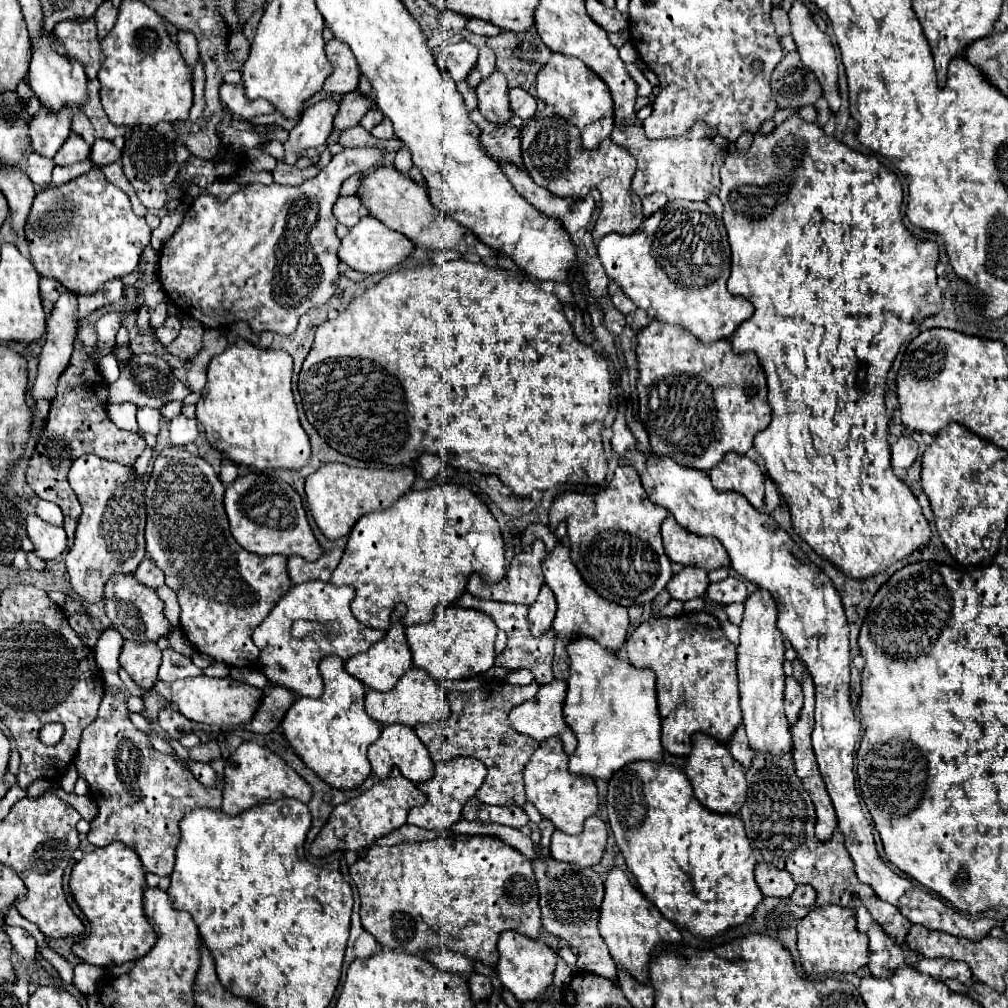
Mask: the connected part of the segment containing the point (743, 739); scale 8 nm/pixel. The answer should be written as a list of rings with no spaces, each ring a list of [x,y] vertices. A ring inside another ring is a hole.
[[[742,723],[738,725],[738,729],[734,731],[732,739],[728,741],[728,749],[730,749],[732,757],[738,759],[738,761],[742,763],[744,769],[750,767],[750,761],[752,761],[752,749],[750,749],[750,745],[748,745],[748,737],[746,737],[746,733],[744,733]]]

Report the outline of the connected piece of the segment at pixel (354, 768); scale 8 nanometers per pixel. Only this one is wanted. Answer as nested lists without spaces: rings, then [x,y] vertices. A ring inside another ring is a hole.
[[[324,657],[320,661],[320,673],[324,677],[324,693],[318,699],[296,699],[282,721],[282,731],[290,747],[310,769],[314,769],[314,773],[318,773],[318,777],[340,789],[354,789],[370,775],[366,749],[378,739],[380,723],[366,715],[366,689],[356,677],[346,673],[340,657]]]

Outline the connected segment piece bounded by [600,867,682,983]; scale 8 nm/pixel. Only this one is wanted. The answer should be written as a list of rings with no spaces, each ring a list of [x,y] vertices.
[[[614,867],[606,875],[604,885],[606,885],[606,895],[604,895],[602,909],[600,909],[600,935],[604,937],[608,951],[610,951],[612,959],[616,961],[616,965],[630,971],[630,975],[636,977],[640,983],[646,983],[652,951],[656,949],[658,943],[678,943],[682,939],[680,929],[676,925],[672,925],[672,921],[668,921],[636,889],[636,885],[632,885],[632,881],[628,879],[624,869]]]

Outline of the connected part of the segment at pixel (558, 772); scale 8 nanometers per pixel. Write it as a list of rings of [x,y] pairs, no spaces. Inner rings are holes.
[[[550,737],[536,749],[536,753],[524,769],[524,783],[526,799],[536,805],[542,817],[550,819],[556,825],[556,829],[564,833],[580,833],[584,829],[584,819],[598,811],[596,783],[588,781],[588,777],[572,777],[572,773],[568,771],[568,755],[564,755],[564,747],[560,745],[558,737]]]

